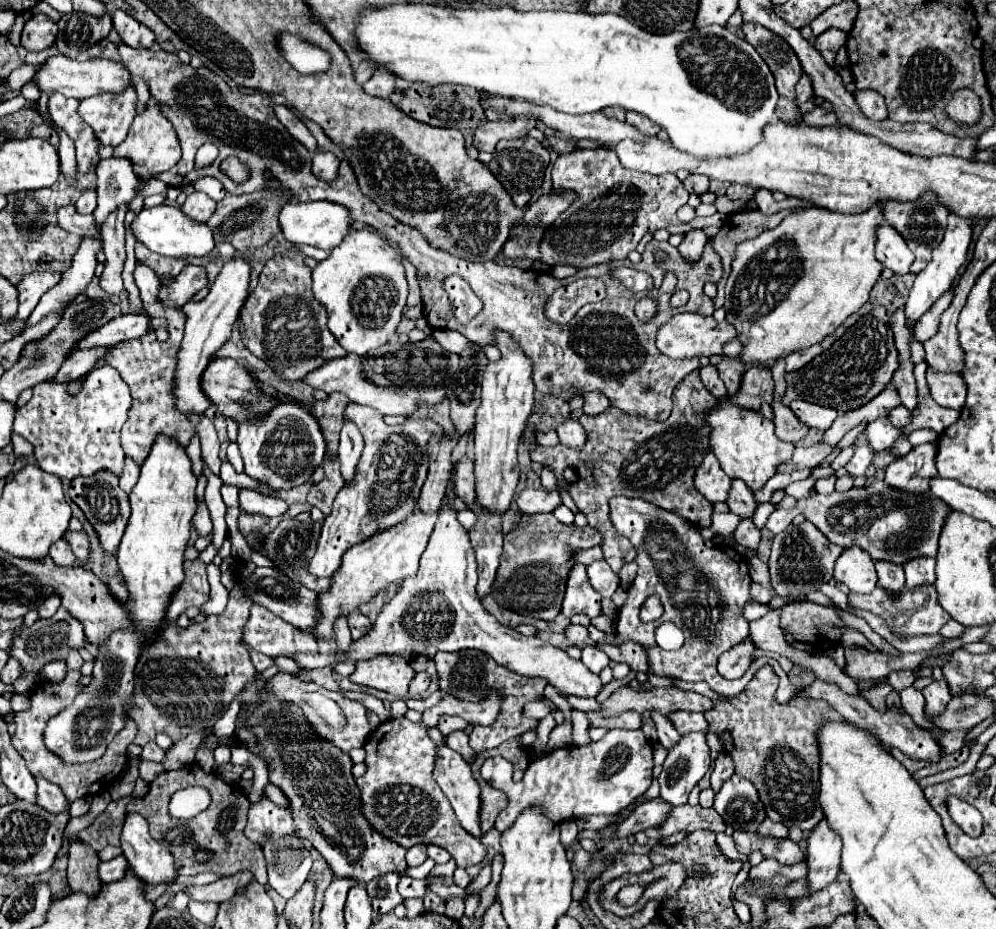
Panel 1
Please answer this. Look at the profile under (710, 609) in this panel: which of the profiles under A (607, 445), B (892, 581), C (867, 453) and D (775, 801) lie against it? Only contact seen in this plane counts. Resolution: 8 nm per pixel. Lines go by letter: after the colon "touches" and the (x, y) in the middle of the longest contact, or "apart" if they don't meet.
A: touches (649, 502)
B: apart
C: apart
D: touches (742, 690)

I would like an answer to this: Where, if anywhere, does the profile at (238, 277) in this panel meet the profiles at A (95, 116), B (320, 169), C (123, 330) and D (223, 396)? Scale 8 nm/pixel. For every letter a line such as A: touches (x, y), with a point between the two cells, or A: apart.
A: apart
B: apart
C: apart
D: touches (200, 380)

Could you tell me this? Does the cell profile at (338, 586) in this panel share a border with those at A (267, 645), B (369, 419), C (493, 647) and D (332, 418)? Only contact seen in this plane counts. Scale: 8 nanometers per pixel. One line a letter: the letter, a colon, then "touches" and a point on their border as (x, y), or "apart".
A: touches (312, 635)
B: touches (368, 538)
C: touches (423, 551)
D: apart

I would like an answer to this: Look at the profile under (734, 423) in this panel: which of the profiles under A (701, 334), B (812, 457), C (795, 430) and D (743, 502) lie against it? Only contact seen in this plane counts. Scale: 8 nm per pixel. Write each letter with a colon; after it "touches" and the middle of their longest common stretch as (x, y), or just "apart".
A: apart
B: touches (785, 460)
C: touches (778, 436)
D: touches (743, 482)

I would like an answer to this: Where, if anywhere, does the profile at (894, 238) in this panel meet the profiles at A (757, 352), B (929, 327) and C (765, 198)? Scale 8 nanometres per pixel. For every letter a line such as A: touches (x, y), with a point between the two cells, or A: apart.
A: touches (875, 247)
B: apart
C: apart

